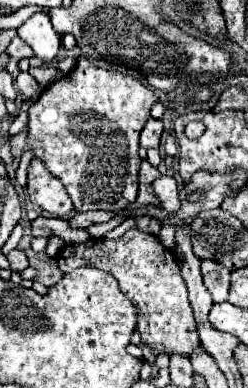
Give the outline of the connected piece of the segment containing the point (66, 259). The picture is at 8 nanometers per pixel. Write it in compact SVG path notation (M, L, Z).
M132 228L111 241L91 239L79 245L65 245L57 253L57 265L63 273L71 273L75 267L97 267L111 273L119 289L137 309L137 331L141 333L141 343L149 345L153 355L183 355L189 357L195 347L201 347L193 311L187 299L187 287L179 273L179 265L173 253L161 245L155 235L141 233Z

